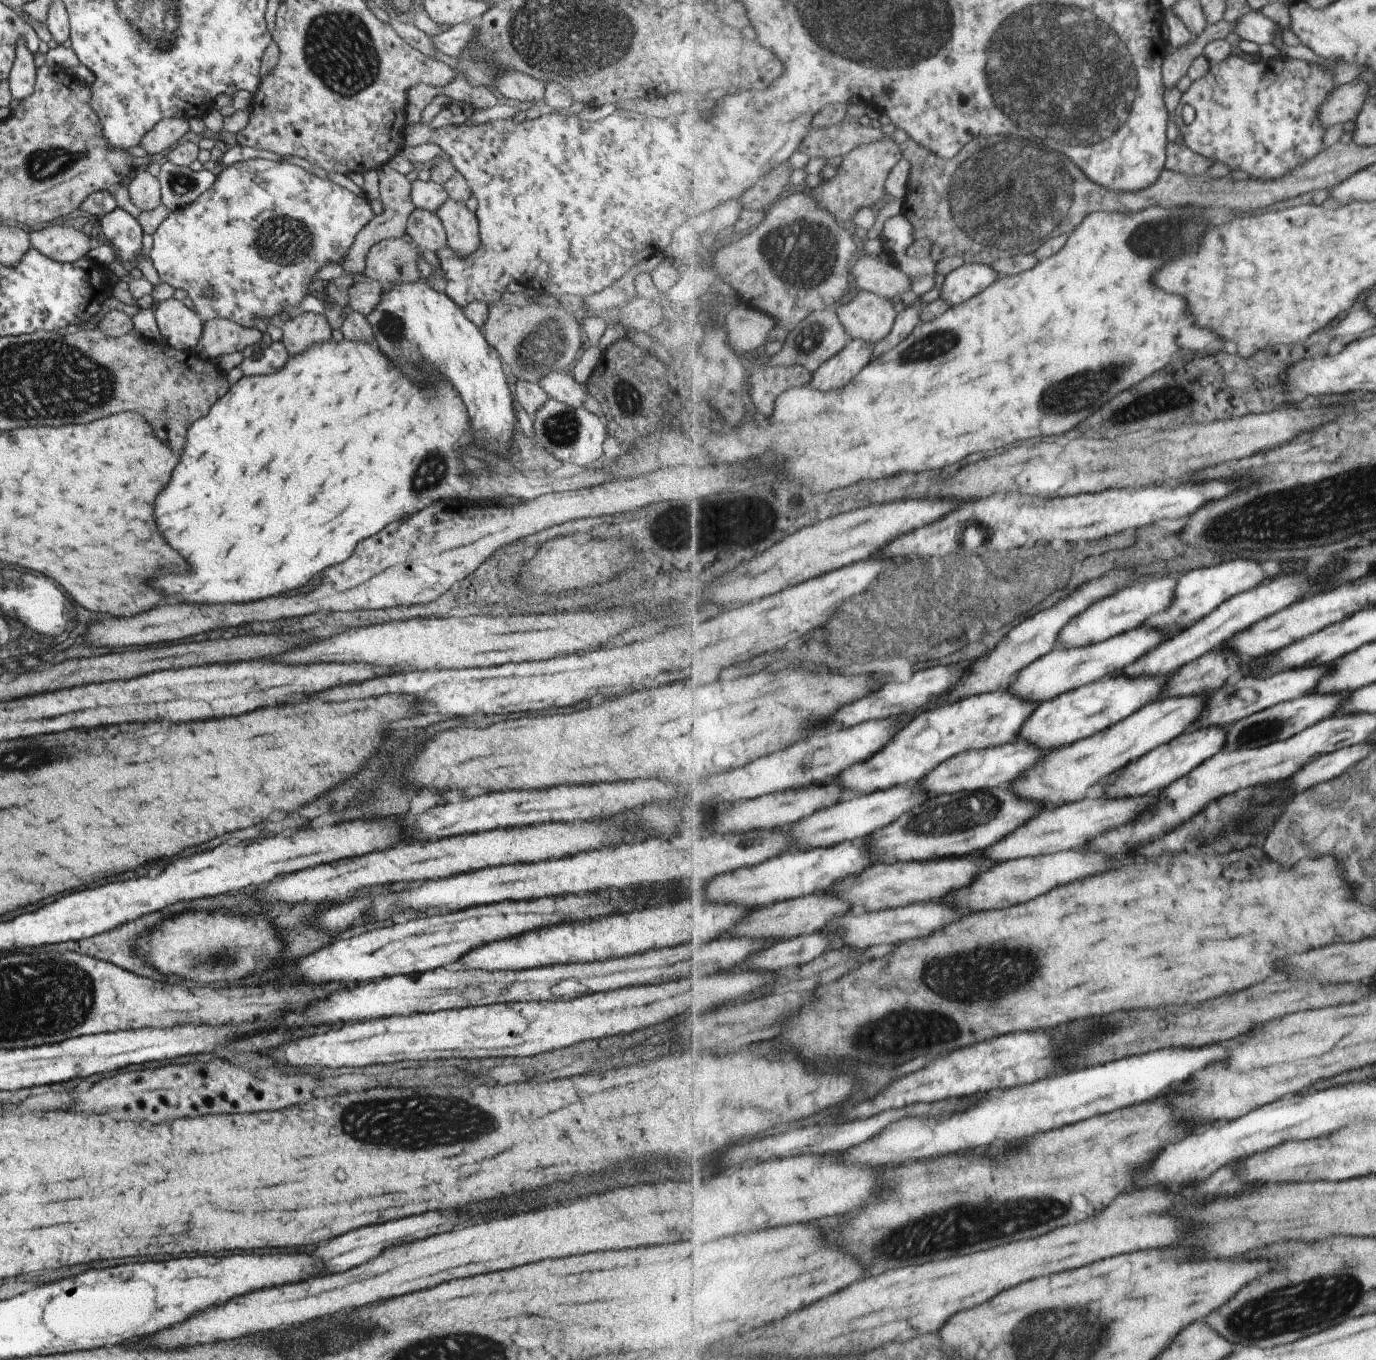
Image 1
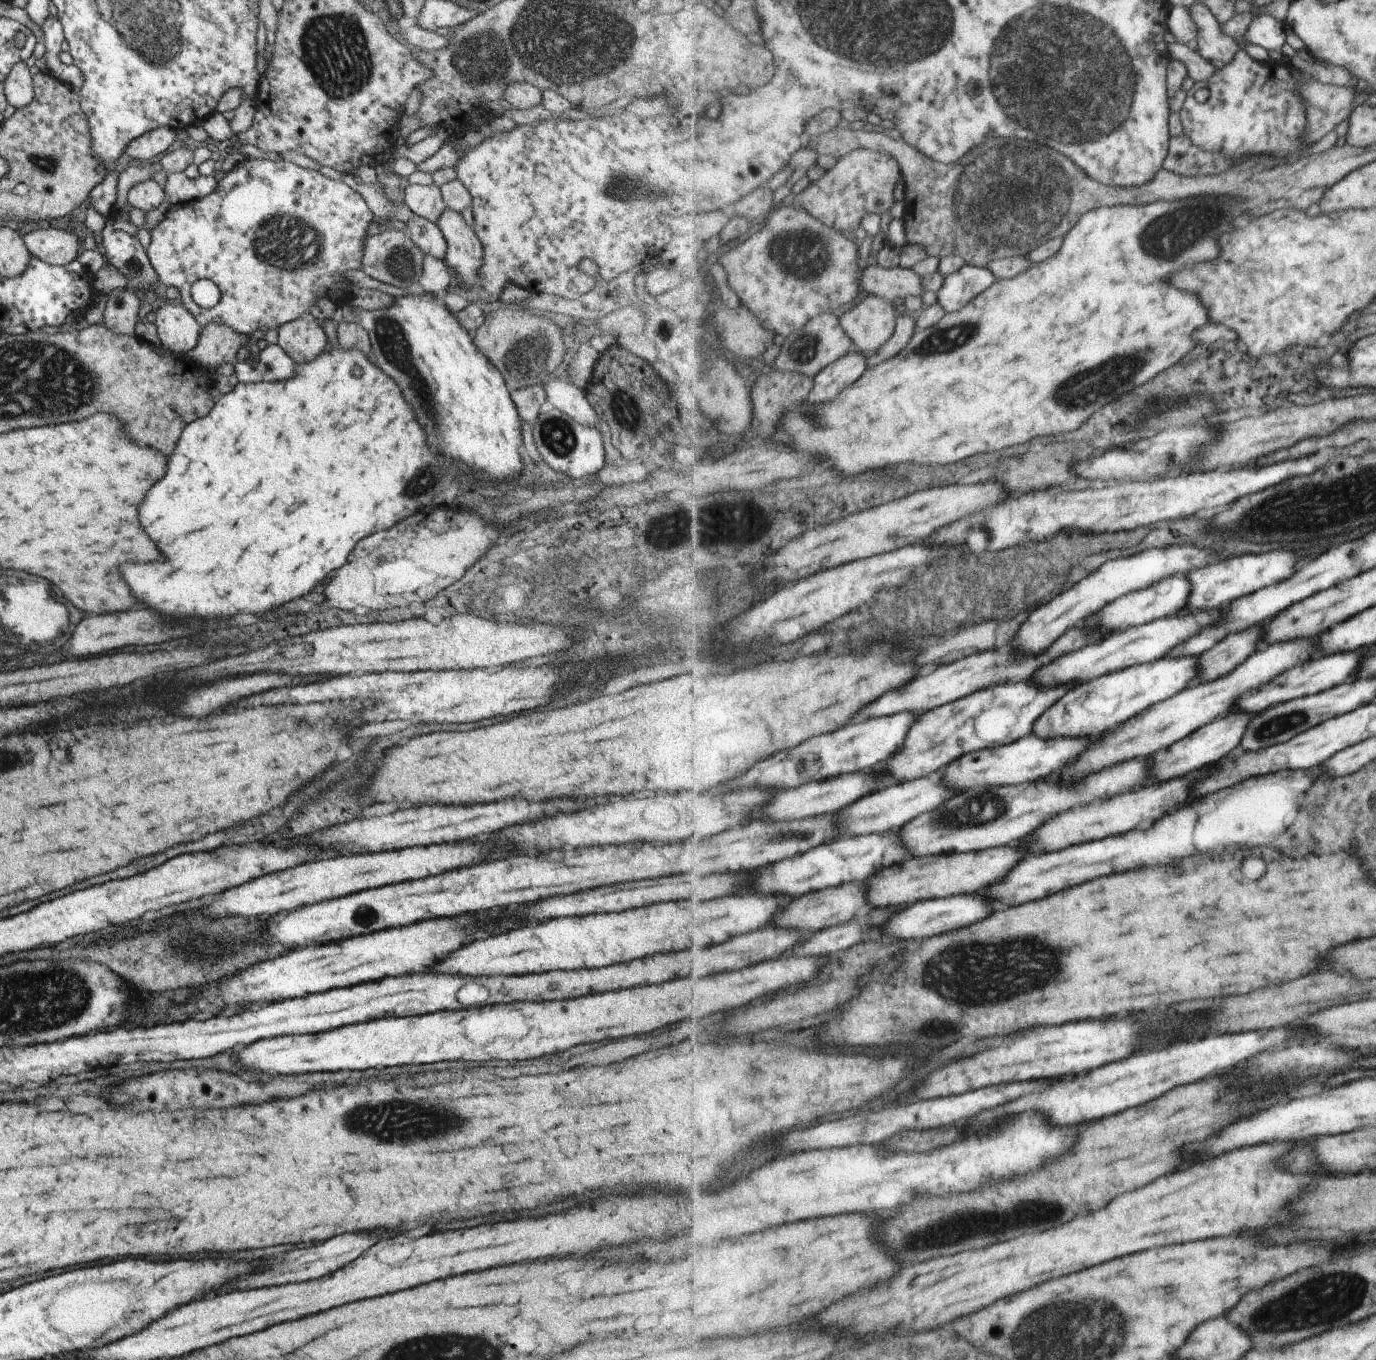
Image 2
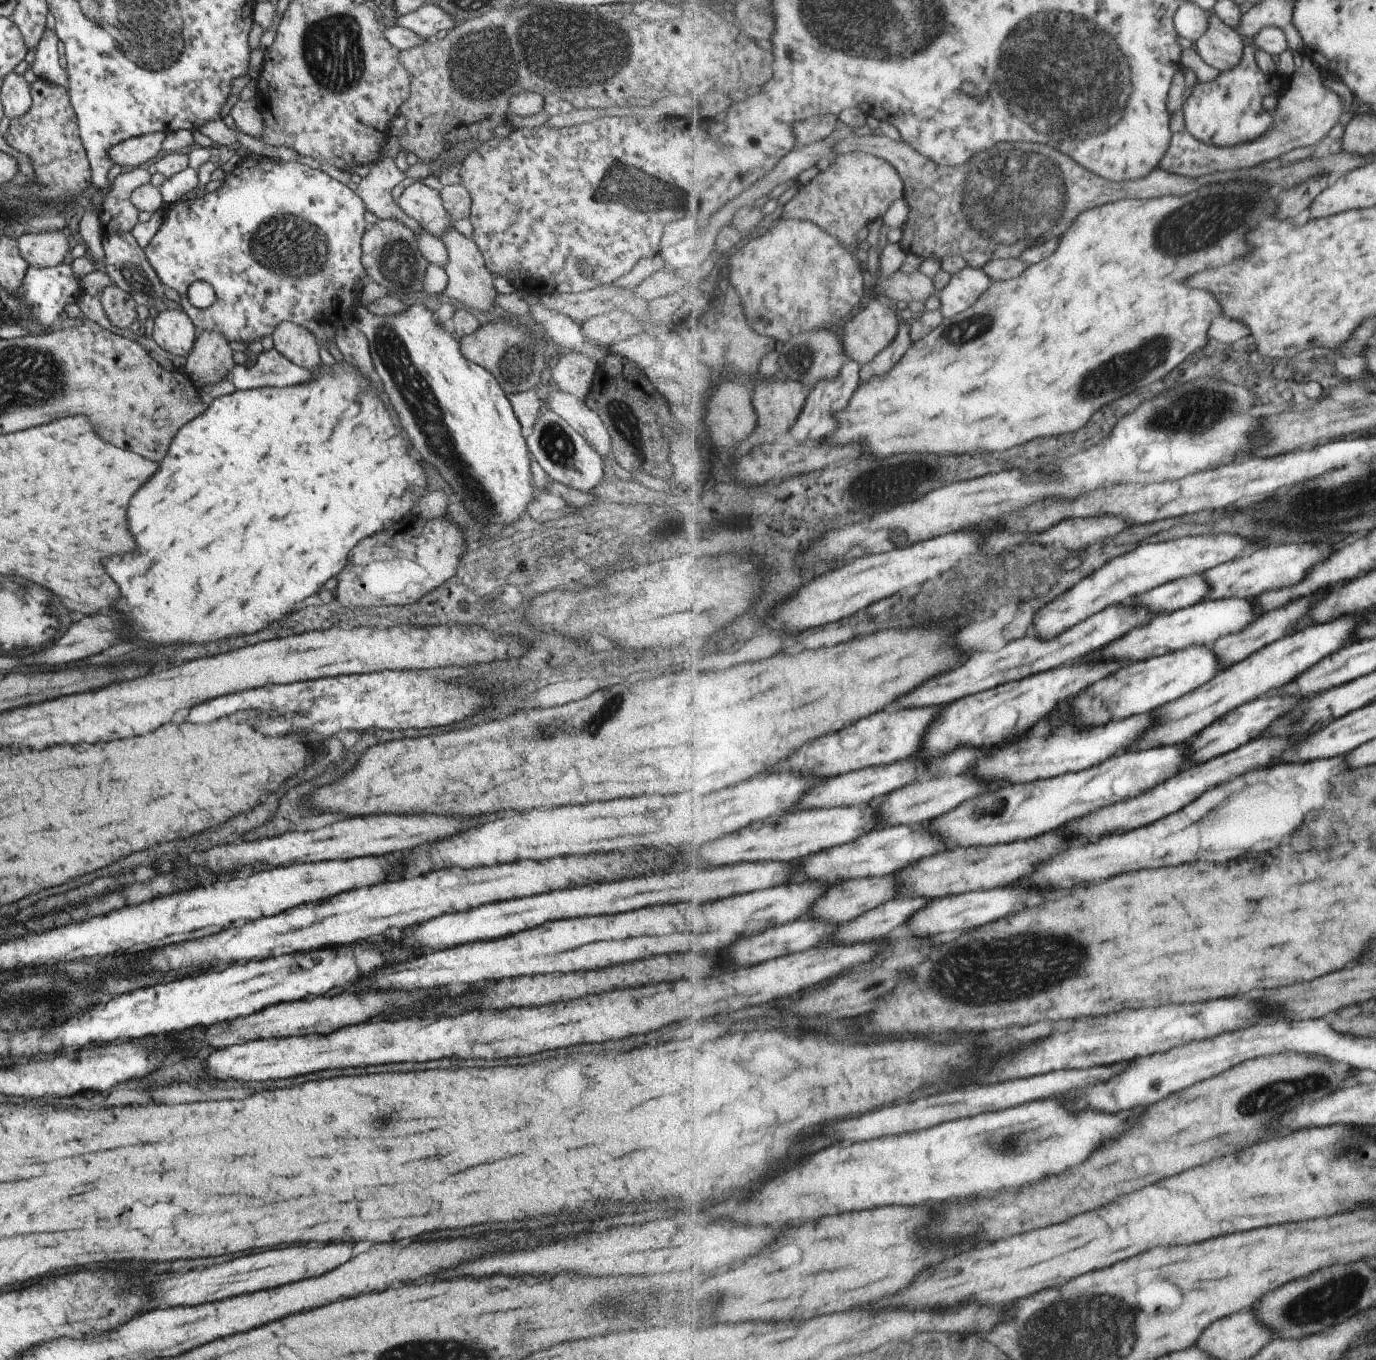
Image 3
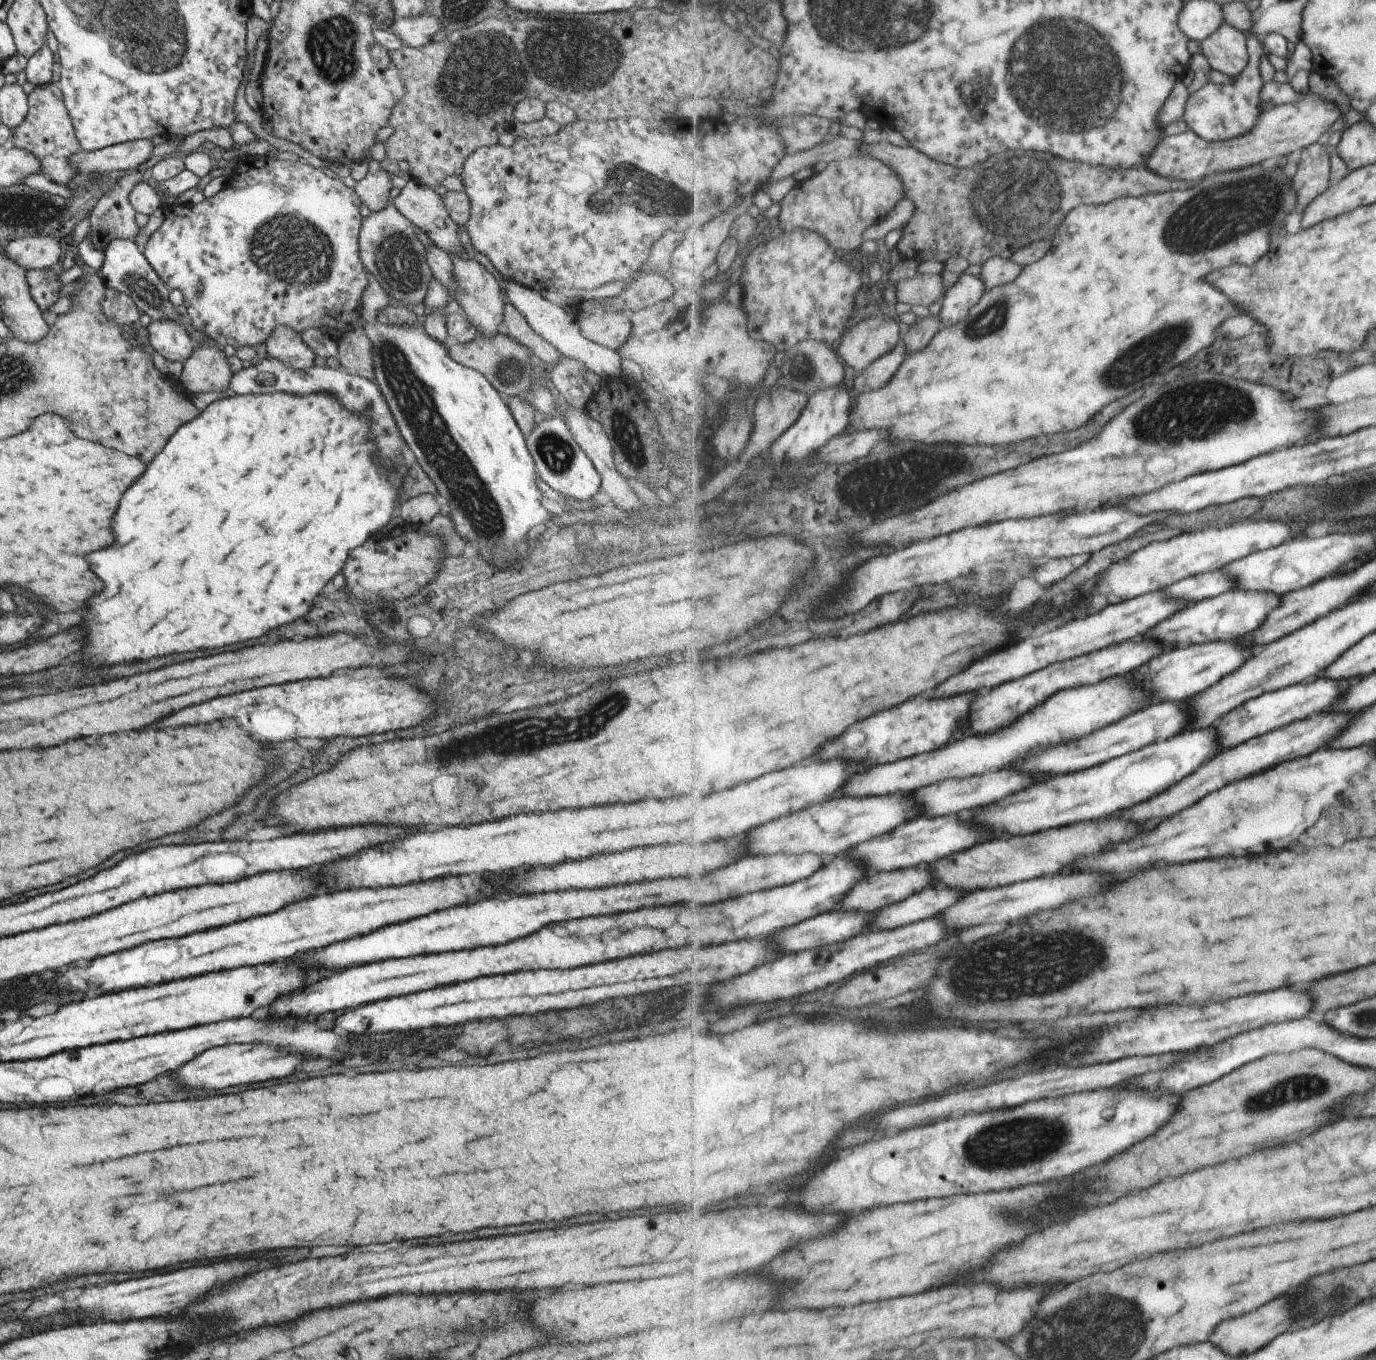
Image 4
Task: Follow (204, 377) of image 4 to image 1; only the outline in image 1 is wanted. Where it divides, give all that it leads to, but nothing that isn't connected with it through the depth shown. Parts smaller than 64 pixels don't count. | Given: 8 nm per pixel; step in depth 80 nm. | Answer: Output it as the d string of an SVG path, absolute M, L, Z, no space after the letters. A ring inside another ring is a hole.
M212 318L202 321L202 331L194 350L197 357L213 360L224 353L243 350L245 346L259 346L257 327L244 327L235 321Z

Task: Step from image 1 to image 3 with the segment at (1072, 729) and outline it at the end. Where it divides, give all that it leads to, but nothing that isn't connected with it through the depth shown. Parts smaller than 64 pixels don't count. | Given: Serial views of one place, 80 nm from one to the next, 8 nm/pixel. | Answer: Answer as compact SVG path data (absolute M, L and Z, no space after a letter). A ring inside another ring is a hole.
M1193 645L1146 661L1131 662L1074 695L1075 703L1070 712L1070 720L1075 722L1072 727L1100 727L1113 721L1153 712L1154 709L1205 686L1219 674L1220 669L1219 658L1210 645Z

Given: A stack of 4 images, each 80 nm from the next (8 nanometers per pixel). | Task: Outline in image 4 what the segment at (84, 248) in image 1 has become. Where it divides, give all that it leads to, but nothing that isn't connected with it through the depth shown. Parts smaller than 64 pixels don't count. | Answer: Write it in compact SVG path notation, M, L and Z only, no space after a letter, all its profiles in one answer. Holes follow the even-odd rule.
M29 236L2 244L3 253L24 271L49 269L61 257L61 242L51 236Z

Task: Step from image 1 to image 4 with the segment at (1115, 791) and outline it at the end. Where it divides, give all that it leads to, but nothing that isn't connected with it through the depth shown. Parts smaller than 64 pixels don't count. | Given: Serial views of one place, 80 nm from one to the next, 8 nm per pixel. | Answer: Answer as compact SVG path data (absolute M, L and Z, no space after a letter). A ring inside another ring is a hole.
M1319 678L1315 682L1307 682L1307 684L1297 684L1297 686L1289 686L1285 690L1279 692L1271 692L1265 694L1257 700L1248 700L1241 708L1237 708L1237 712L1229 712L1217 722L1218 742L1223 748L1235 748L1241 742L1247 742L1268 732L1282 729L1295 721L1307 719L1315 713L1323 713L1336 703L1339 695L1344 695L1349 690L1349 682L1333 682L1333 680L1325 680Z

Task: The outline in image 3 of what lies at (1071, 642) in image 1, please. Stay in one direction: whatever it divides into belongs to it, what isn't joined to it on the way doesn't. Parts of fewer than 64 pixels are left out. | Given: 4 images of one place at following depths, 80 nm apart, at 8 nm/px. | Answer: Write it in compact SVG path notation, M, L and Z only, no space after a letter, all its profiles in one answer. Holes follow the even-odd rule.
M1191 575L1168 582L1152 591L1137 595L1129 604L1143 605L1153 615L1172 613L1204 600L1210 585L1201 575Z

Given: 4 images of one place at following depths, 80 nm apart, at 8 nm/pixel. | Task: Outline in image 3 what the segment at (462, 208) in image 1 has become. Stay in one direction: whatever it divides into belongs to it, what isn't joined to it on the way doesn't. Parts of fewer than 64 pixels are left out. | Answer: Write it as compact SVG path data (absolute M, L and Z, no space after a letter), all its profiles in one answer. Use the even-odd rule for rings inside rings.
M449 227L447 232L443 234L441 241L446 247L447 254L447 264L444 268L447 285L442 295L449 300L460 302L465 308L469 308L473 312L477 311L483 320L483 315L491 312L497 296L493 288L494 279L491 277L491 272L487 269L479 250L473 244L472 238L465 238L455 228Z

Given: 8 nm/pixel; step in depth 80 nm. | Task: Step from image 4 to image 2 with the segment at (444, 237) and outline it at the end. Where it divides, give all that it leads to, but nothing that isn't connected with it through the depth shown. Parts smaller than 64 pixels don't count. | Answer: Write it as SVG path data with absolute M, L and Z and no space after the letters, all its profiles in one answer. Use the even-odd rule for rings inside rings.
M435 183L429 185L410 184L402 190L403 205L414 215L422 216L436 224L444 205L440 187Z

